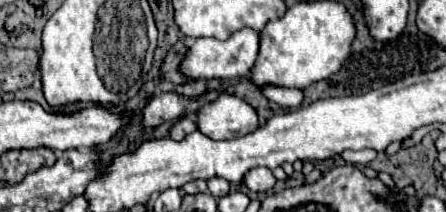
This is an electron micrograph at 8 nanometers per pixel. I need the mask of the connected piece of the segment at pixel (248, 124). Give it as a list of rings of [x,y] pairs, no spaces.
[[[221,95],[217,101],[207,103],[197,119],[199,131],[209,139],[235,139],[259,127],[257,111],[235,95]]]

